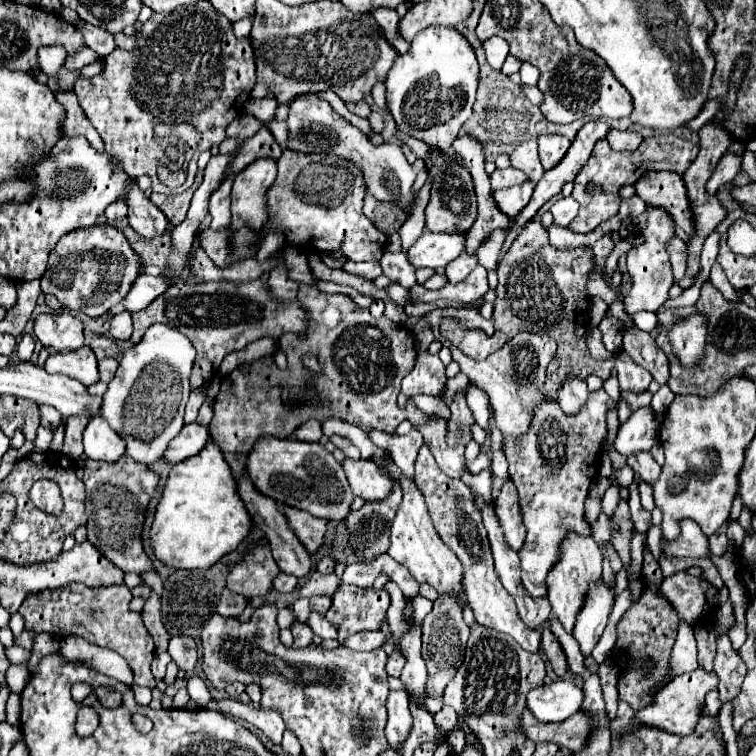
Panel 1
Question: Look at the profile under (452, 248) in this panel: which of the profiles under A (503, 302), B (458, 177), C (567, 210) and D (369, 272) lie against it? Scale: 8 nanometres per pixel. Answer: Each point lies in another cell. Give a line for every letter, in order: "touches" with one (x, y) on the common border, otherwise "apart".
A: apart
B: touches (445, 232)
C: apart
D: apart

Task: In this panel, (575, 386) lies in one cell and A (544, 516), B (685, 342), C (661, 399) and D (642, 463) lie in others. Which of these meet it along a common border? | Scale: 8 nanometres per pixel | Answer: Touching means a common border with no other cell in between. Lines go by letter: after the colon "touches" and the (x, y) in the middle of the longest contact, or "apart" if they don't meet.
A: touches (585, 402)
B: apart
C: apart
D: apart

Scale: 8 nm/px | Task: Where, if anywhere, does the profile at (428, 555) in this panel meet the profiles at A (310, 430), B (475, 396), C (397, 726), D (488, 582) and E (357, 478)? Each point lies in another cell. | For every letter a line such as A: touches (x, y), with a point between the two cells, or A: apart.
A: touches (322, 428)
B: apart
C: apart
D: touches (443, 541)
E: touches (373, 462)

